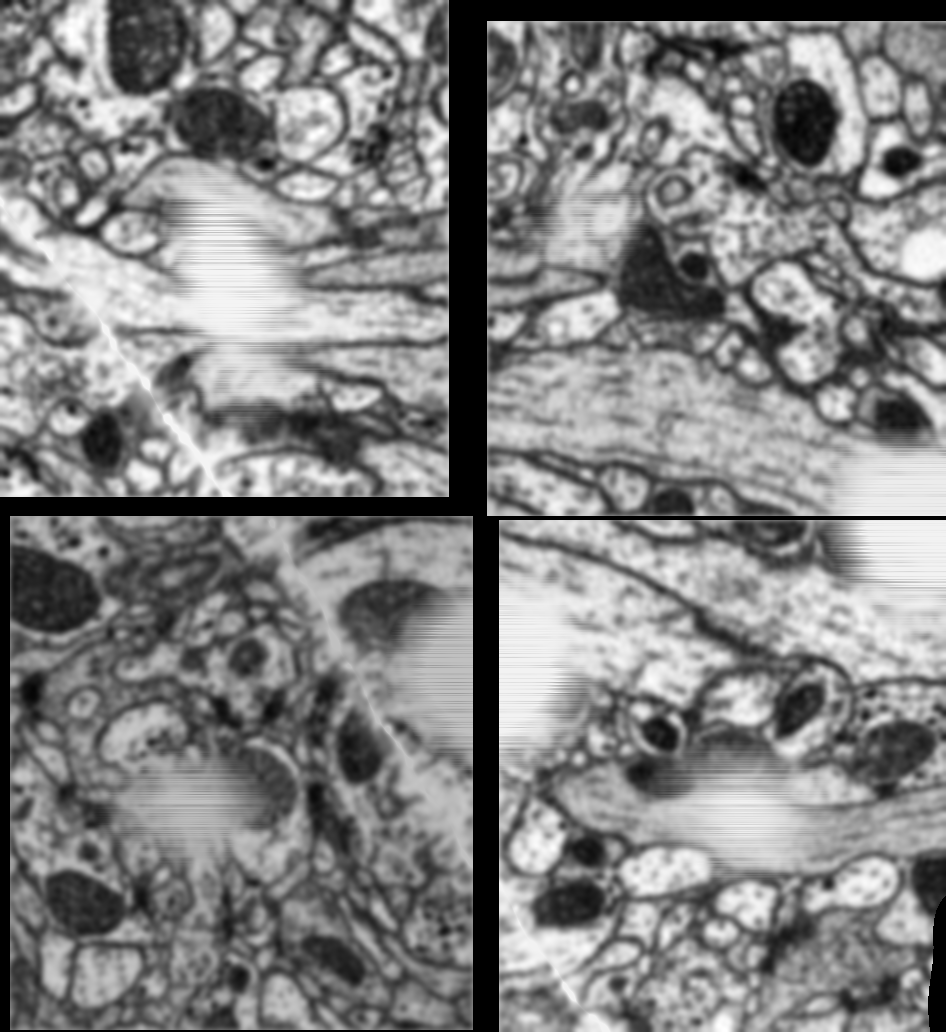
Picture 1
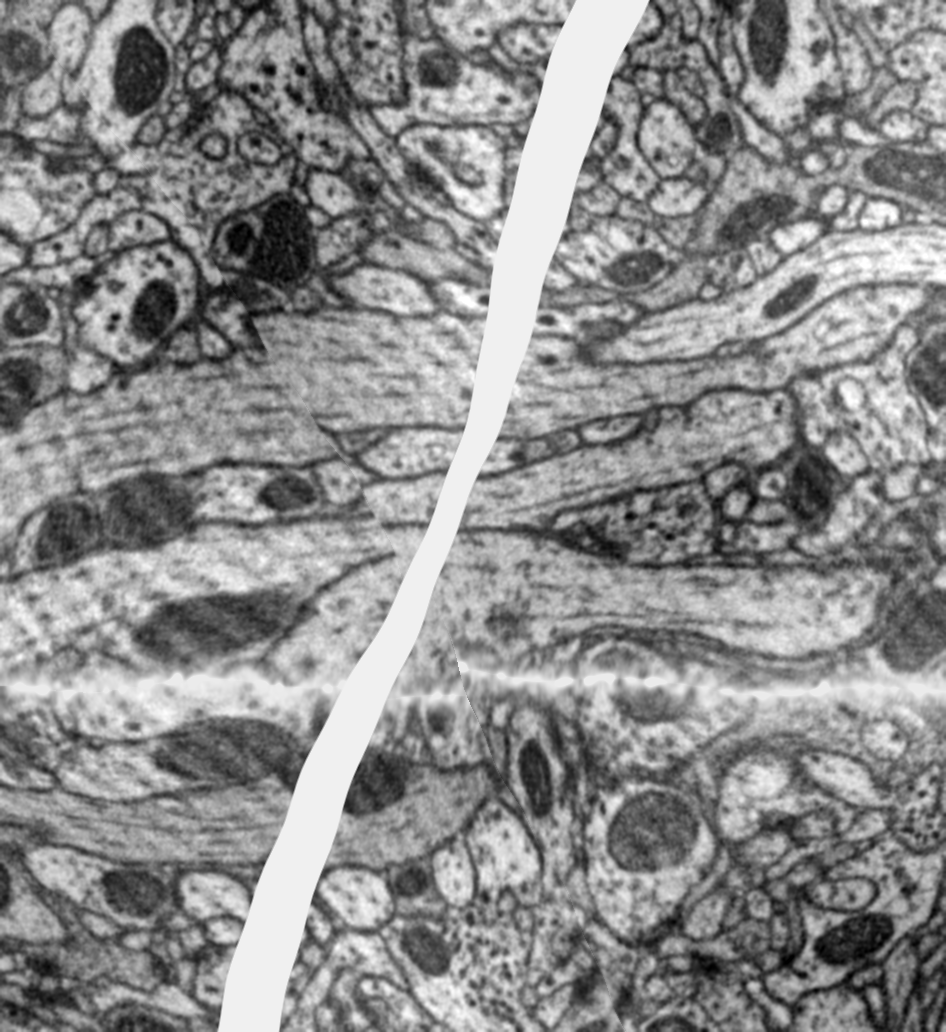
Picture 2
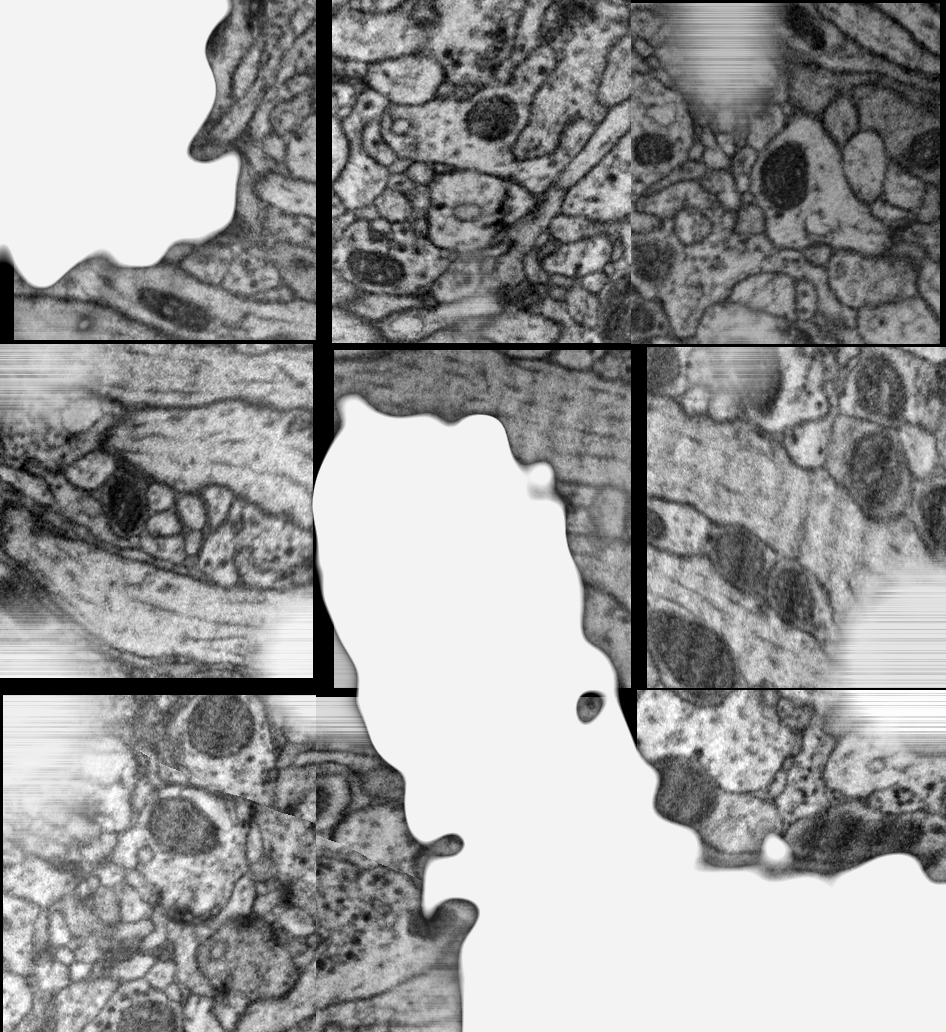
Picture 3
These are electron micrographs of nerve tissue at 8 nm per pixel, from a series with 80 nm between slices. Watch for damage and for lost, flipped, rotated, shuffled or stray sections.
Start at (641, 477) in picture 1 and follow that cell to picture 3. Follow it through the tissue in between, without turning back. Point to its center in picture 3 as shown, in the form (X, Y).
(608, 515)

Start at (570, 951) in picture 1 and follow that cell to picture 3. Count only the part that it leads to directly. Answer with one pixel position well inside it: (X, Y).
(379, 926)

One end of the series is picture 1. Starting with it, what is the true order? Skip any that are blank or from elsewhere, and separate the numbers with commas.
1, 2, 3

